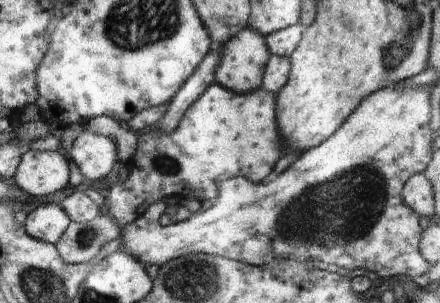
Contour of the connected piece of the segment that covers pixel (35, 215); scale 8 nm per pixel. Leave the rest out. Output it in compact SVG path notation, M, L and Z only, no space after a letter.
M46 203L27 214L25 231L32 237L55 246L71 224L64 209L55 203Z

